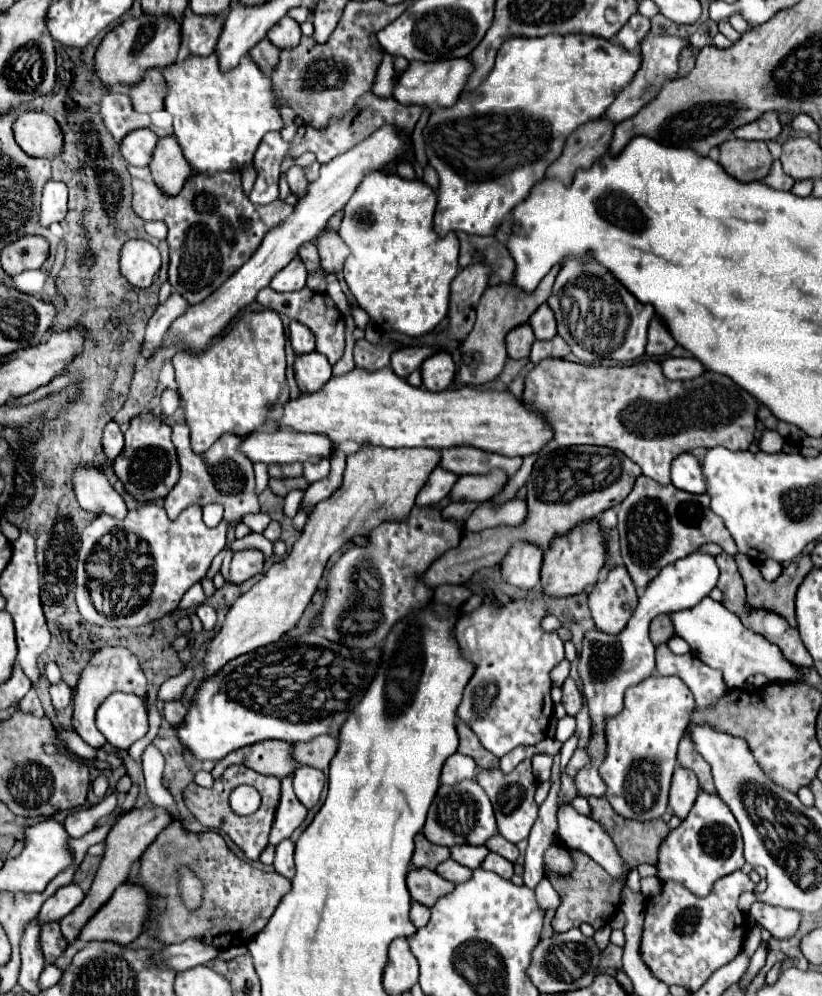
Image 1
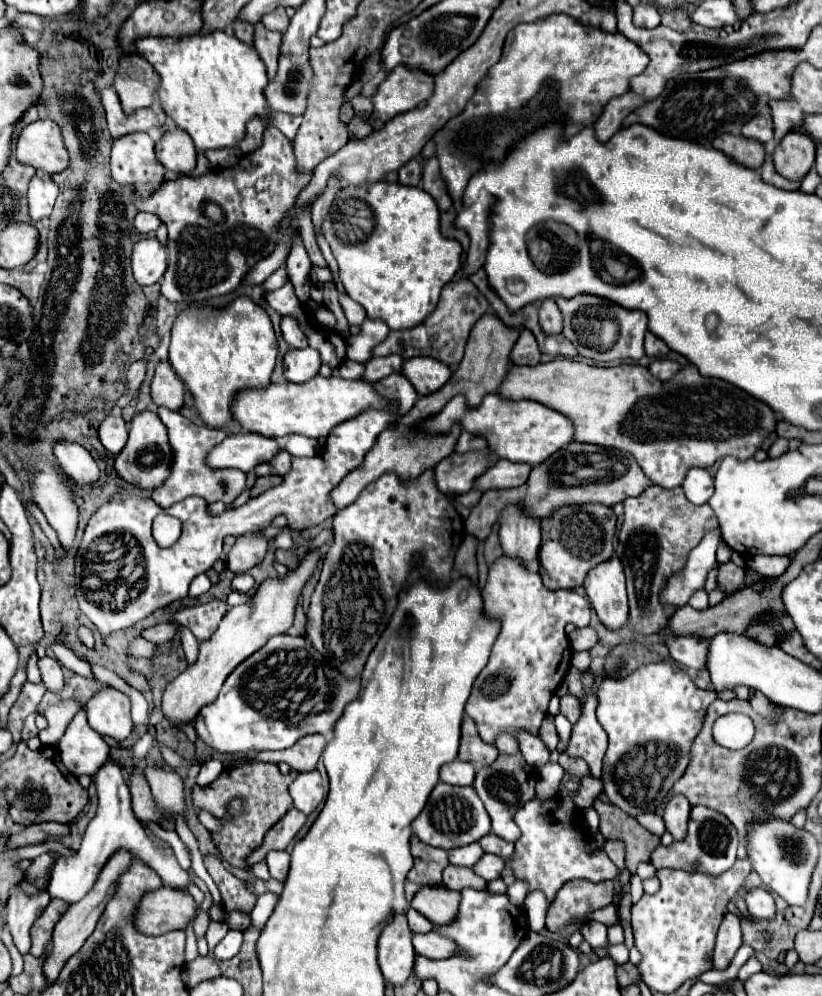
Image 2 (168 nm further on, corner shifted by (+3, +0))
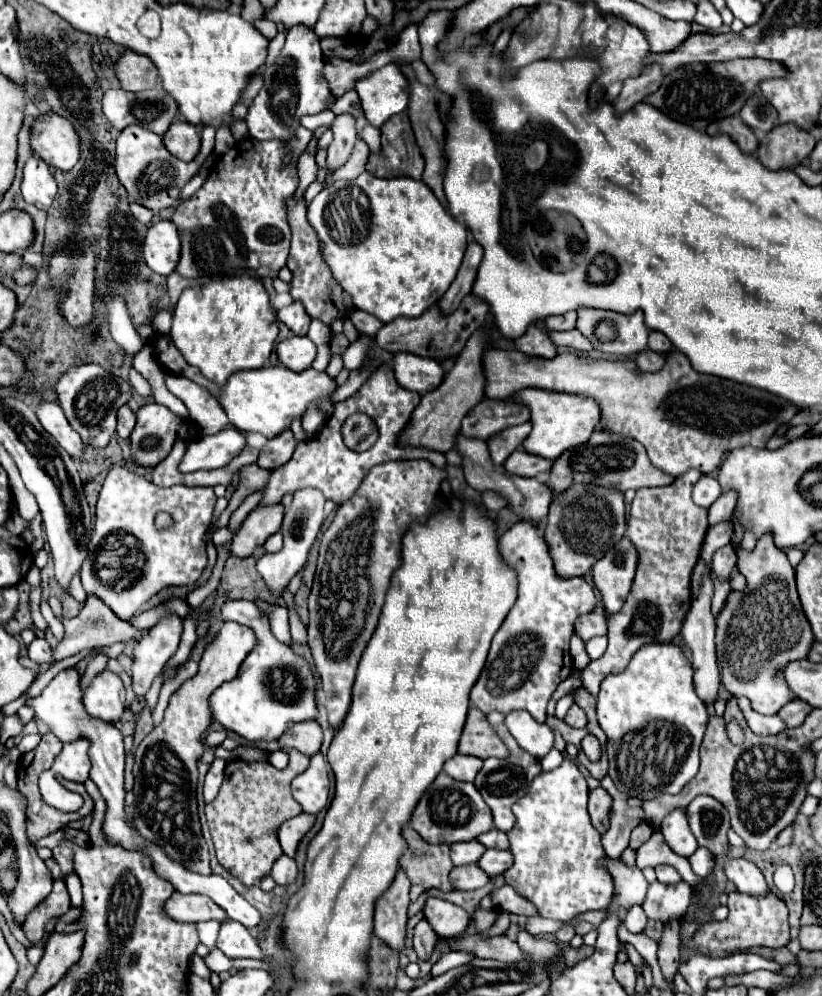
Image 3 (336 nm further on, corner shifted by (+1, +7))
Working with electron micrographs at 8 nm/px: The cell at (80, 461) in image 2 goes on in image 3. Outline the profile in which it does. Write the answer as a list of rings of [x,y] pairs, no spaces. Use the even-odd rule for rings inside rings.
[[[52,401],[38,403],[36,415],[38,415],[42,427],[70,453],[70,457],[74,457],[74,459],[82,457],[84,443],[80,441],[80,435],[68,425],[64,411],[60,409],[58,403],[52,403]]]

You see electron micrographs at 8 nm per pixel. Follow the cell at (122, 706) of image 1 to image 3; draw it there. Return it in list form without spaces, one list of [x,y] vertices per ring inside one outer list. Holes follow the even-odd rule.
[[[108,669],[98,673],[84,691],[86,711],[92,717],[100,717],[108,723],[114,723],[122,717],[124,699],[126,699],[126,689],[122,685],[122,679]]]

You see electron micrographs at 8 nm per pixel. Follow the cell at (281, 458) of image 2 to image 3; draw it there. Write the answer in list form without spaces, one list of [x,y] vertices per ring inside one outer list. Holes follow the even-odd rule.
[[[286,429],[280,435],[276,435],[274,439],[268,439],[268,443],[264,445],[264,449],[260,451],[258,465],[262,469],[272,471],[272,469],[284,465],[292,457],[294,447],[296,447],[296,439],[294,439],[292,431]]]

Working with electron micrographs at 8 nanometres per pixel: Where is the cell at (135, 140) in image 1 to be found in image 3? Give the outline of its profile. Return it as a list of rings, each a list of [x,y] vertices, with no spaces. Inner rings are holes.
[[[128,125],[116,143],[116,175],[120,179],[120,183],[126,187],[130,199],[134,203],[140,203],[148,209],[152,209],[154,213],[166,207],[174,207],[180,199],[182,187],[200,171],[204,159],[214,150],[214,133],[216,129],[212,125],[206,125],[201,133],[201,149],[200,153],[194,157],[194,161],[184,163],[178,161],[176,157],[172,157],[172,153],[164,147],[162,137],[140,127],[140,125]]]

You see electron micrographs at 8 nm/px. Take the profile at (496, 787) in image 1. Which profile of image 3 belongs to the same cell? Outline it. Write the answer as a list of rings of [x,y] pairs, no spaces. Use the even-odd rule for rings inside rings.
[[[496,725],[496,733],[506,743],[506,747],[510,749],[510,757],[504,759],[504,761],[500,761],[500,759],[488,759],[488,761],[484,761],[484,767],[476,775],[474,785],[480,791],[480,795],[484,797],[484,801],[488,803],[488,807],[492,809],[494,827],[508,833],[514,827],[514,813],[510,811],[510,807],[520,797],[524,797],[528,793],[528,785],[542,771],[542,767],[540,767],[540,759],[536,759],[530,753],[526,753],[524,749],[520,749],[520,745],[514,741],[514,737],[508,733],[508,729],[504,725]]]

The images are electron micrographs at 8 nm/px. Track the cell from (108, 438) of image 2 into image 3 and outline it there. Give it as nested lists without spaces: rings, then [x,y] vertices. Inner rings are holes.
[[[122,405],[122,407],[118,409],[118,435],[120,435],[122,439],[128,439],[130,433],[132,433],[132,429],[134,429],[134,425],[136,425],[136,415],[134,415],[134,411],[132,411],[128,405]]]

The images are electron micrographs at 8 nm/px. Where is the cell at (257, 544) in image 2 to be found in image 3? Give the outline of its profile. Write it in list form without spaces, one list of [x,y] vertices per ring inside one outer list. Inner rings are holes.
[[[258,505],[242,523],[238,529],[234,541],[232,541],[232,555],[236,557],[250,557],[258,547],[264,545],[264,541],[280,531],[284,517],[284,505]]]

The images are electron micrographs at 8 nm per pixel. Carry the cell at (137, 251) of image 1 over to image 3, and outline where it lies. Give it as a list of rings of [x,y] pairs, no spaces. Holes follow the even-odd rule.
[[[156,221],[144,241],[146,265],[160,275],[170,275],[180,259],[180,233],[172,221]]]

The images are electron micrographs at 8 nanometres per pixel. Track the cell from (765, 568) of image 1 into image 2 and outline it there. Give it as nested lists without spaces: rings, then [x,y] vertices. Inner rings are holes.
[[[754,556],[748,560],[748,568],[762,574],[762,576],[780,576],[790,564],[786,556]]]

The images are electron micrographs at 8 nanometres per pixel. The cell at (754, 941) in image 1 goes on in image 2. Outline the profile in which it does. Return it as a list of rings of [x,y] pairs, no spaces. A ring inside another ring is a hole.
[[[752,956],[752,958],[748,958],[748,962],[740,968],[738,978],[740,978],[740,980],[748,980],[752,974],[756,974],[756,972],[760,972],[760,970],[762,970],[762,964],[758,962],[756,956]]]

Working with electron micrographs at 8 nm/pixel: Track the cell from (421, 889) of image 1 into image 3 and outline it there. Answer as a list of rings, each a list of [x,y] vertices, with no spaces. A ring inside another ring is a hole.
[[[430,897],[426,901],[424,917],[440,939],[452,939],[462,935],[470,923],[470,915],[462,907],[436,897]]]

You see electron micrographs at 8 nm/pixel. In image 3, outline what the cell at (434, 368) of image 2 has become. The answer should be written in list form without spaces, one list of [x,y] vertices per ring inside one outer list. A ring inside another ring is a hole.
[[[396,353],[392,365],[398,385],[420,395],[436,389],[444,375],[438,361],[428,357],[416,357],[414,353]]]

